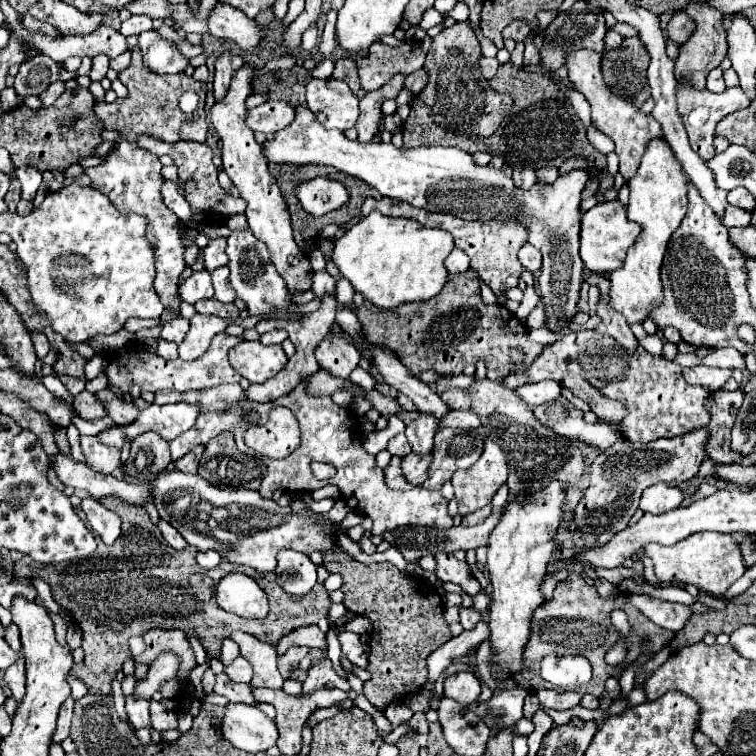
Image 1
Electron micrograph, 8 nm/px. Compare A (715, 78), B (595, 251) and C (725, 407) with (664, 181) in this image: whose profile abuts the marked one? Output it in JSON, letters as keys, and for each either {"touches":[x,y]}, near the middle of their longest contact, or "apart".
{"A":"apart","B":{"touches":[633,242]},"C":"apart"}

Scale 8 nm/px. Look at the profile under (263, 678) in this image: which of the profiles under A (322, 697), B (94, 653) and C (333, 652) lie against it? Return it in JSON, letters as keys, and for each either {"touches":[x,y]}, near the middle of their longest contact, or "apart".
{"A":{"touches":[267,687]},"B":{"touches":[252,636]},"C":"apart"}

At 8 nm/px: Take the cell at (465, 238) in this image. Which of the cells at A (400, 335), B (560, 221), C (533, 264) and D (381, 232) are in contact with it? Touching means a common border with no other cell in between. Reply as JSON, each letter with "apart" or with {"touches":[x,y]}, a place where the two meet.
{"A":{"touches":[475,272]},"B":{"touches":[459,216]},"C":{"touches":[518,258]},"D":{"touches":[414,220]}}

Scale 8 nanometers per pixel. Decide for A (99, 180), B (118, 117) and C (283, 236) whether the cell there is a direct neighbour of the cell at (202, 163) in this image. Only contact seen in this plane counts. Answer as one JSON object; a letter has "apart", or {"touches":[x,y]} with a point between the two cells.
{"A":{"touches":[146,149]},"B":{"touches":[168,142]},"C":{"touches":[245,204]}}

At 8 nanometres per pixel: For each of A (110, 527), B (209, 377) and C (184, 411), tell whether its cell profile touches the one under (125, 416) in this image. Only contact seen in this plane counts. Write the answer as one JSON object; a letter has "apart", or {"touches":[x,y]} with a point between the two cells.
{"A":"apart","B":{"touches":[114,389]},"C":{"touches":[130,423]}}

